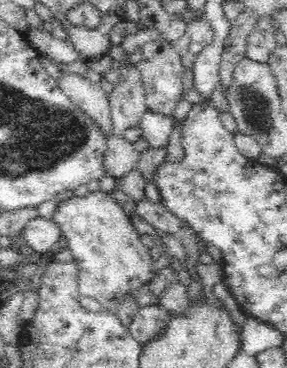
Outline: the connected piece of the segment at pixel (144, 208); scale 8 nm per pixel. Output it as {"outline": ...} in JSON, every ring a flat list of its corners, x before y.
{"outline":[[142,199,136,203,135,213,140,215,157,230,168,232,169,234,182,233,184,220,178,218,174,212,170,212,162,202,150,202]]}

